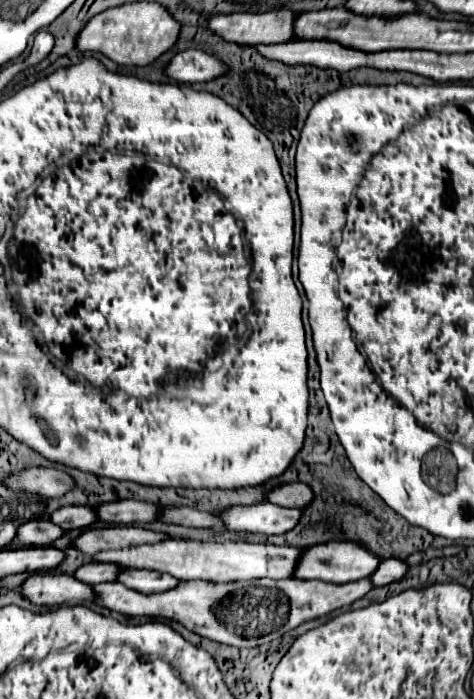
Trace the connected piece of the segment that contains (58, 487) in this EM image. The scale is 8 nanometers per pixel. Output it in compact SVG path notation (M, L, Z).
M32 466L12 472L4 482L10 490L24 490L30 494L40 494L44 498L60 498L74 490L74 478L60 468Z

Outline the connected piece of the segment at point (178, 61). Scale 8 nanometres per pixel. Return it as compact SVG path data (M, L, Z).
M184 50L184 52L178 52L166 66L164 74L180 84L196 84L196 82L208 82L216 76L222 76L224 74L224 64L202 52L202 50Z

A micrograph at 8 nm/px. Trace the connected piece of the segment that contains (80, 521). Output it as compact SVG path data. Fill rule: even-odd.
M62 506L50 514L50 522L58 524L64 530L88 528L96 520L96 512L90 510L90 506Z

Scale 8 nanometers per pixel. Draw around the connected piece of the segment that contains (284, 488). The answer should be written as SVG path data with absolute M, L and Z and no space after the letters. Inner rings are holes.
M292 482L292 484L282 484L276 486L274 490L270 490L266 494L266 500L278 506L286 506L286 508L304 508L312 502L312 490L306 484L300 482Z

